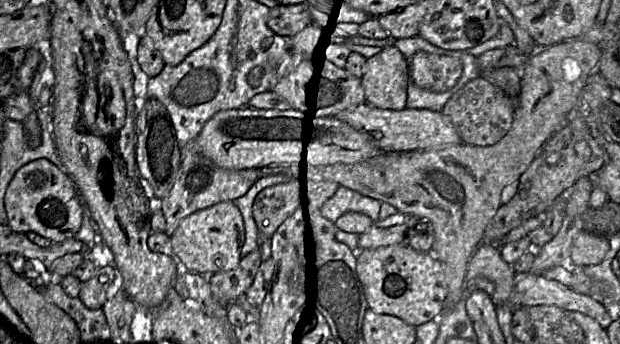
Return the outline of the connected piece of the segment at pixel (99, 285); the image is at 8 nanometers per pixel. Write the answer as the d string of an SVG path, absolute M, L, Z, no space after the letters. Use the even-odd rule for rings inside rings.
M114 265L99 268L92 279L82 284L79 298L90 310L98 310L123 290L123 280Z

